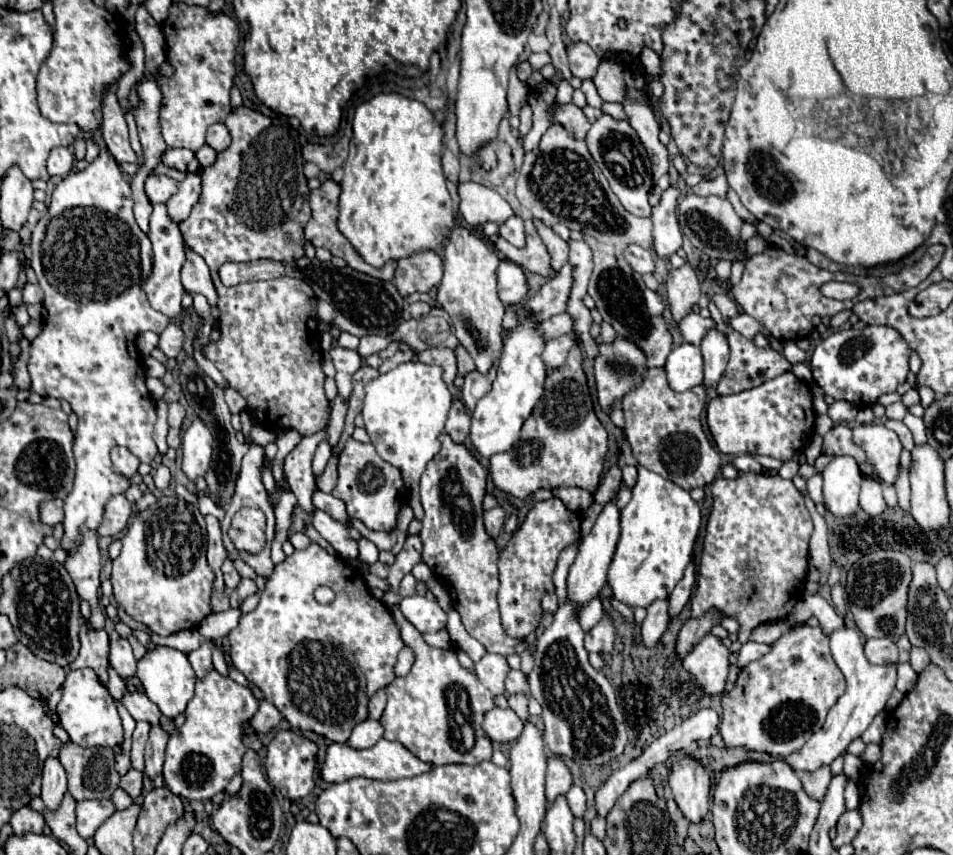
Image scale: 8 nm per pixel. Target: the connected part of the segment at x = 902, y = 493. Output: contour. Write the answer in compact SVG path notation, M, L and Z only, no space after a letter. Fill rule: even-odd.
M900 465L898 467L898 477L894 481L894 489L898 493L898 505L904 511L910 511L910 483L908 483L908 471Z

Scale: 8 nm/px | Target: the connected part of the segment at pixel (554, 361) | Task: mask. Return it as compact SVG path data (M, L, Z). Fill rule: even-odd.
M568 333L564 337L556 337L556 339L550 339L544 353L542 353L542 359L544 363L548 365L548 369L556 369L560 367L564 361L566 361L566 355L568 351L578 345L578 335L576 333Z

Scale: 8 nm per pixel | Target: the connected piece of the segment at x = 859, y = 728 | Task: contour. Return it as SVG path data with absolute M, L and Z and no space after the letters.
M850 627L838 629L830 635L830 649L836 665L846 677L846 691L838 699L838 703L830 709L826 723L818 733L810 737L810 741L790 757L784 757L784 761L794 769L794 771L814 771L822 765L830 765L846 747L850 745L852 739L860 737L866 727L872 723L872 719L886 707L886 701L890 693L894 691L896 683L896 665L872 665L866 657L864 651L858 649L858 633Z

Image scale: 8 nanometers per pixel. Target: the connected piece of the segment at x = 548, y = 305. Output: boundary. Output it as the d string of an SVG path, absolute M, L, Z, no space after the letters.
M564 265L560 269L560 273L550 279L534 297L530 297L526 301L528 309L536 311L536 321L542 321L542 319L548 319L548 317L554 317L558 313L564 313L566 311L566 303L568 303L568 295L570 295L570 289L572 289L572 267L570 265Z

